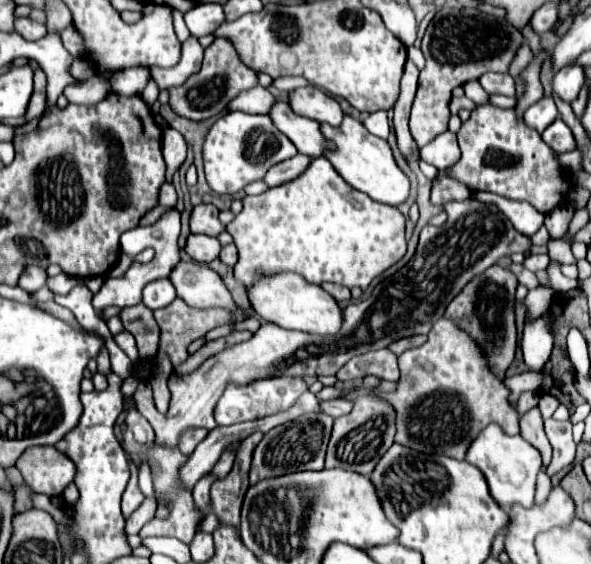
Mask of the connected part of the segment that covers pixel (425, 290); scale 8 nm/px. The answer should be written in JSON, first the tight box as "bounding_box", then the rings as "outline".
{"bounding_box":[134,197,530,447],"outline":[[[468,197],[464,201],[448,201],[444,211],[448,215],[446,225],[438,229],[434,239],[432,229],[422,229],[418,253],[414,253],[412,261],[408,261],[408,265],[400,271],[400,277],[394,273],[392,277],[380,281],[366,301],[350,303],[342,309],[342,327],[336,335],[328,335],[324,339],[320,335],[264,323],[252,339],[212,355],[196,371],[186,375],[176,375],[172,371],[168,377],[172,399],[166,415],[158,413],[154,407],[150,383],[142,381],[134,399],[138,411],[154,427],[156,441],[176,447],[182,431],[188,427],[214,429],[214,407],[230,383],[248,385],[258,379],[280,375],[334,375],[354,355],[384,349],[402,337],[428,333],[444,315],[452,297],[456,297],[456,293],[460,293],[472,277],[496,265],[502,257],[528,251],[530,239],[518,233],[506,215],[492,203]]]}

